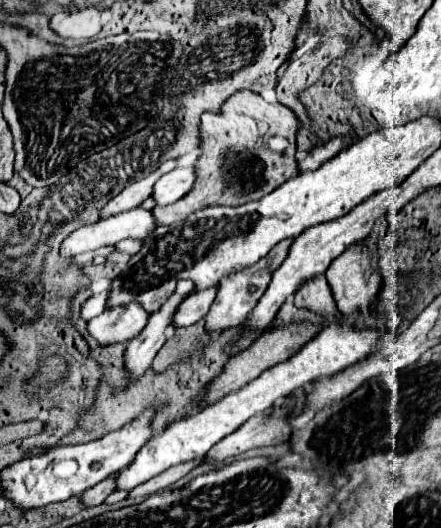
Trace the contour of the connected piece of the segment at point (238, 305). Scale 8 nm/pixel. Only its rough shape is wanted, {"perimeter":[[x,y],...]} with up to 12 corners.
{"perimeter":[[293,239],[219,281],[209,333],[241,325],[285,261]]}

